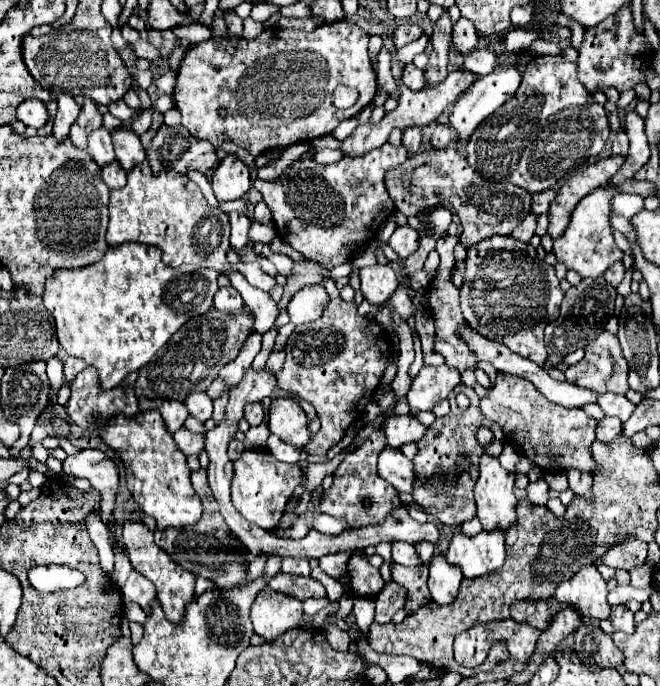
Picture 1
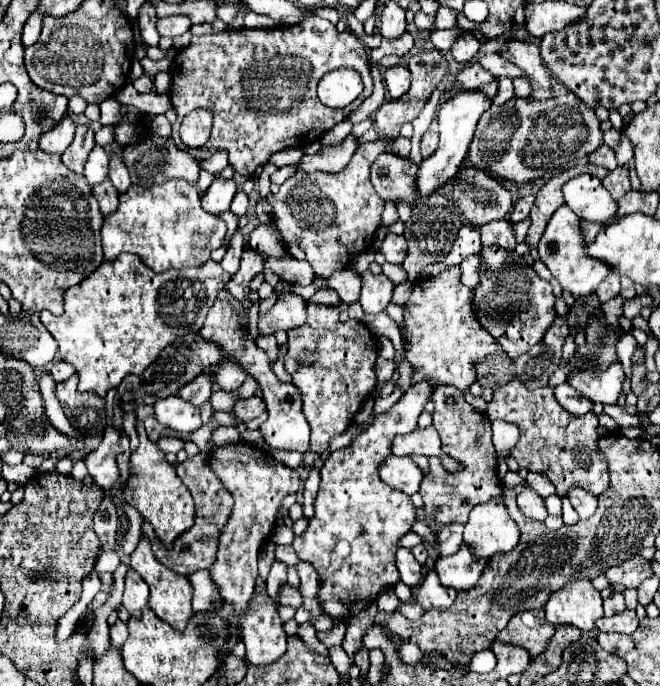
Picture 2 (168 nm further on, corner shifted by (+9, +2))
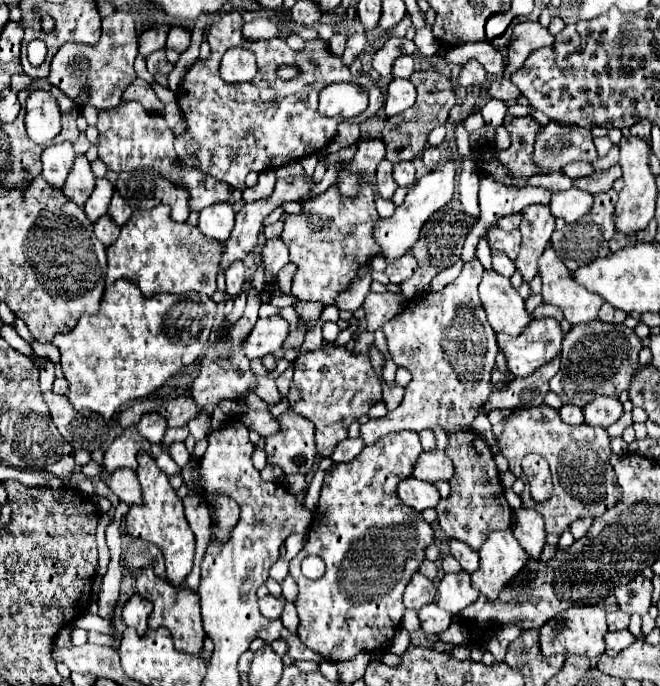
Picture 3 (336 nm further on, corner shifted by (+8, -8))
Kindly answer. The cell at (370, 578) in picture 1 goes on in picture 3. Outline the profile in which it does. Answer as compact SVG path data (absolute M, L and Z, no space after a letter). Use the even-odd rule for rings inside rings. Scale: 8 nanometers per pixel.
M397 432L383 436L377 444L365 446L363 452L351 460L333 464L321 488L321 498L313 514L313 522L301 552L291 560L289 572L293 574L299 594L295 600L299 614L297 634L301 642L313 652L321 654L329 662L351 660L361 650L365 652L387 652L393 636L401 624L405 606L403 590L409 584L411 576L419 570L419 564L425 560L425 550L435 542L435 530L413 508L407 508L395 492L399 480L405 480L413 472L415 460L421 456L423 448L415 432ZM319 556L327 564L325 574L319 580L303 578L301 558Z

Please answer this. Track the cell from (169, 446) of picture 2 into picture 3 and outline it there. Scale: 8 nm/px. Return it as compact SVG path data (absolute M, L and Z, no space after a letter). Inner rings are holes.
M173 442L173 444L169 446L169 454L171 454L171 458L173 458L181 468L189 462L189 450L185 448L183 442Z

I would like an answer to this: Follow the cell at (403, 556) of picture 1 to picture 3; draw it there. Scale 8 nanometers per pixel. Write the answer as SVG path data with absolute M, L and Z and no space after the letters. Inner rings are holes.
M417 572L411 578L411 584L407 584L407 588L405 588L403 604L405 604L405 608L419 610L421 606L431 604L435 600L435 594L437 594L435 584L429 578L425 578L421 572Z

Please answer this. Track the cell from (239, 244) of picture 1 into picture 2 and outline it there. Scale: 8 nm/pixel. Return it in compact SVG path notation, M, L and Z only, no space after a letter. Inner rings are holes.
M240 228L232 234L230 238L230 244L226 248L226 254L220 262L220 266L228 272L228 274L234 274L238 270L238 264L240 264L240 256L242 256L242 250L244 250L244 236L240 232Z

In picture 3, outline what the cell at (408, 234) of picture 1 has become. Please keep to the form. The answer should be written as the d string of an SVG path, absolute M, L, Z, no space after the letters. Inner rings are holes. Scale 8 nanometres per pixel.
M407 252L407 254L401 256L399 260L387 264L385 274L387 274L387 278L389 278L393 284L401 284L403 280L411 278L411 276L415 274L415 270L417 270L417 260L415 260L413 252Z

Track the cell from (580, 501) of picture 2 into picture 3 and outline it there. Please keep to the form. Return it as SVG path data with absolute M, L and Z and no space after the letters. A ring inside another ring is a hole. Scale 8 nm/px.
M581 518L581 520L573 522L573 524L569 526L569 530L571 530L573 538L575 538L575 540L579 540L581 536L585 536L585 534L587 534L587 530L589 530L589 526L591 526L591 524L593 524L593 518Z

